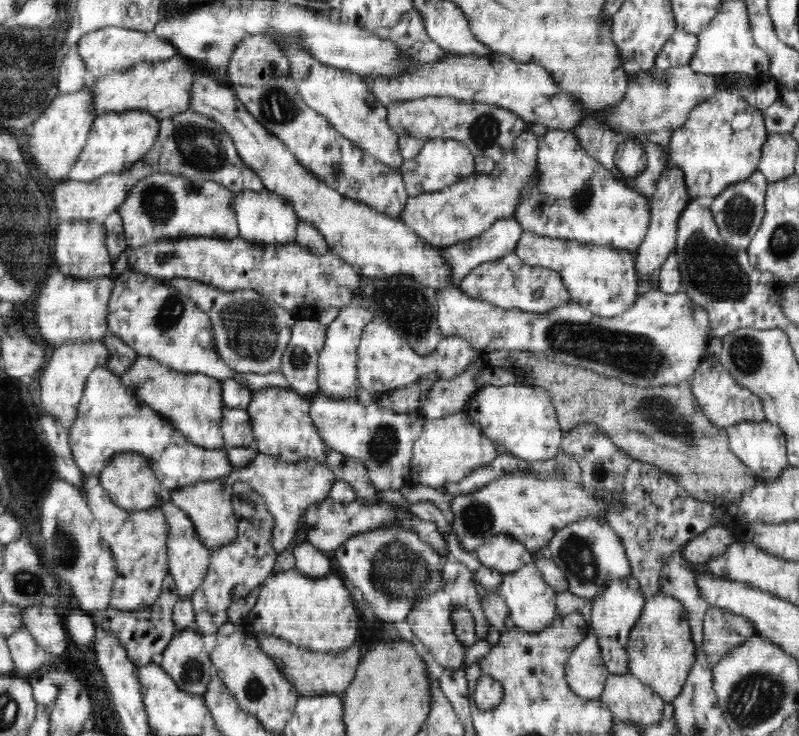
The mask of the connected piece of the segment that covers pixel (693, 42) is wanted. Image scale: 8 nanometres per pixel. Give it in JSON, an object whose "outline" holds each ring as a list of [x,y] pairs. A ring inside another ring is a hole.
{"outline":[[[676,28],[672,37],[656,54],[654,66],[666,70],[667,68],[688,65],[690,58],[696,53],[697,47],[698,38],[696,35]]]}

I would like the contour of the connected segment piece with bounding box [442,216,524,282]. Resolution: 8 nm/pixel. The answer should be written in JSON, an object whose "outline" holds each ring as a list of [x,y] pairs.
{"outline":[[[512,216],[497,220],[476,238],[443,247],[442,253],[451,266],[453,280],[460,282],[476,266],[513,253],[523,232],[519,220]]]}

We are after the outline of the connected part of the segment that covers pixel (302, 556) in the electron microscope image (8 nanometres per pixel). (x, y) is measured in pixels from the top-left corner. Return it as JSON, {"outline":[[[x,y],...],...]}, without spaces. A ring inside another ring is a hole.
{"outline":[[[307,540],[296,542],[292,548],[295,558],[295,568],[306,576],[320,578],[334,570],[330,565],[328,554],[312,546]]]}

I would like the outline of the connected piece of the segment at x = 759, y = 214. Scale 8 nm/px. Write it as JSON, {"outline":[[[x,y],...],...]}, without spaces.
{"outline":[[[757,170],[746,180],[728,184],[718,196],[710,200],[710,213],[719,228],[719,233],[724,242],[734,249],[748,249],[752,237],[760,228],[765,215],[765,192],[768,183],[768,179]]]}

